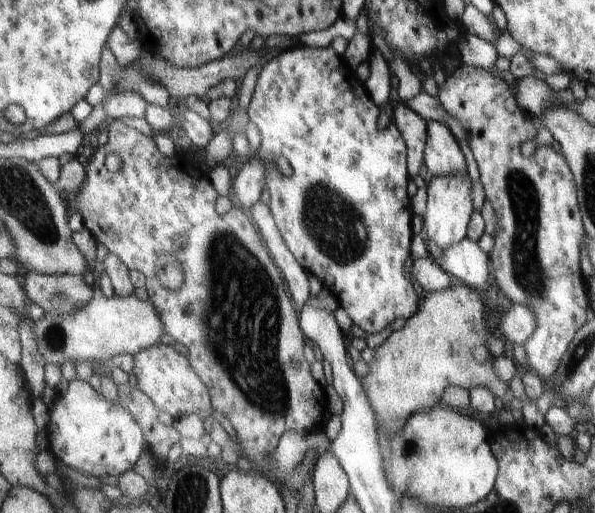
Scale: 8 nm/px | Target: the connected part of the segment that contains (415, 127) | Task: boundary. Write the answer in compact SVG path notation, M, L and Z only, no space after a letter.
M398 105L393 112L391 121L395 123L407 143L407 159L410 178L420 175L425 164L425 147L428 139L428 124L409 105Z

